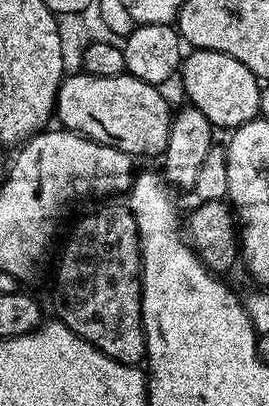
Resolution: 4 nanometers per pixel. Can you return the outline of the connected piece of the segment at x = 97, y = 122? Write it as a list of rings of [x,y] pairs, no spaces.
[[[83,71],[65,76],[56,95],[54,117],[63,128],[71,133],[80,133],[83,137],[94,139],[94,143],[102,143],[114,147],[118,151],[127,153],[133,159],[139,157],[156,157],[163,154],[170,139],[172,126],[173,106],[168,106],[166,98],[160,94],[157,86],[144,82],[127,72],[119,73],[116,77],[99,77]]]

